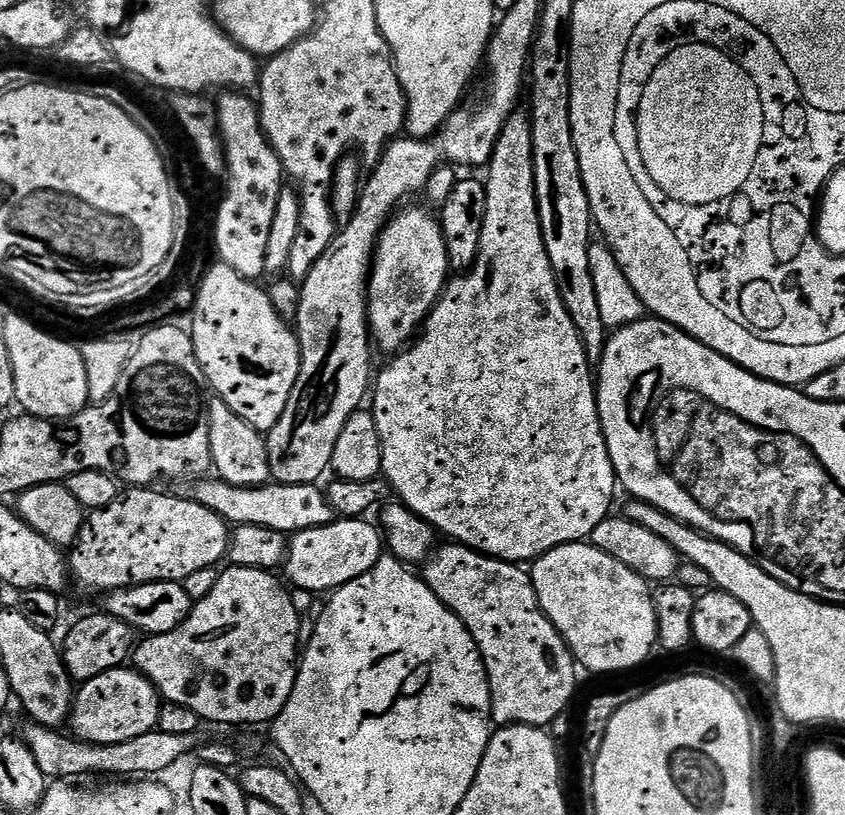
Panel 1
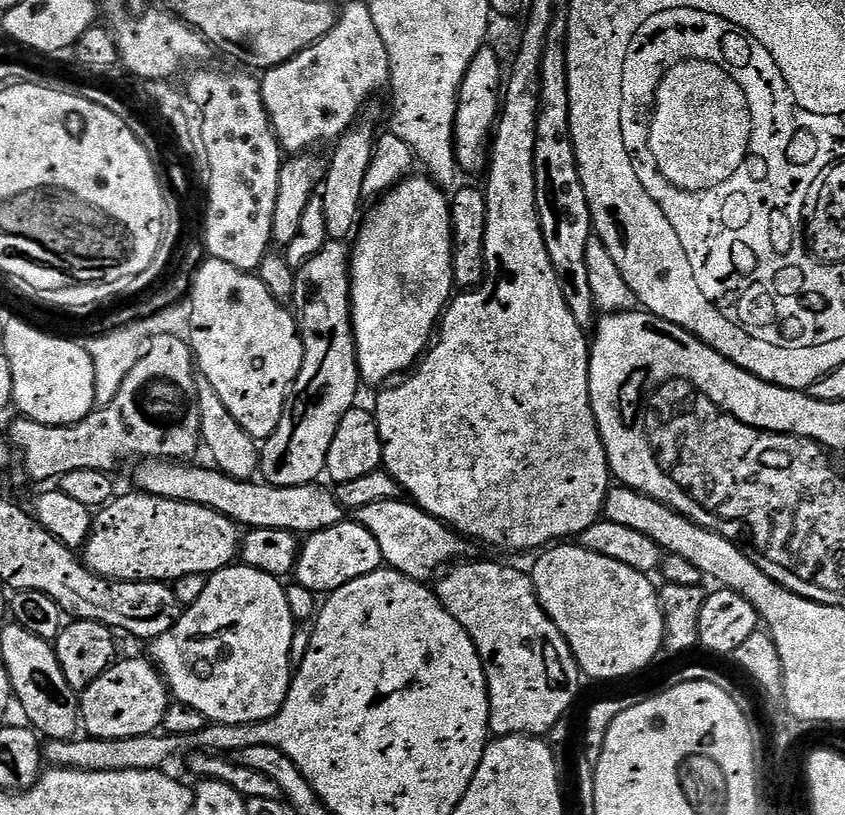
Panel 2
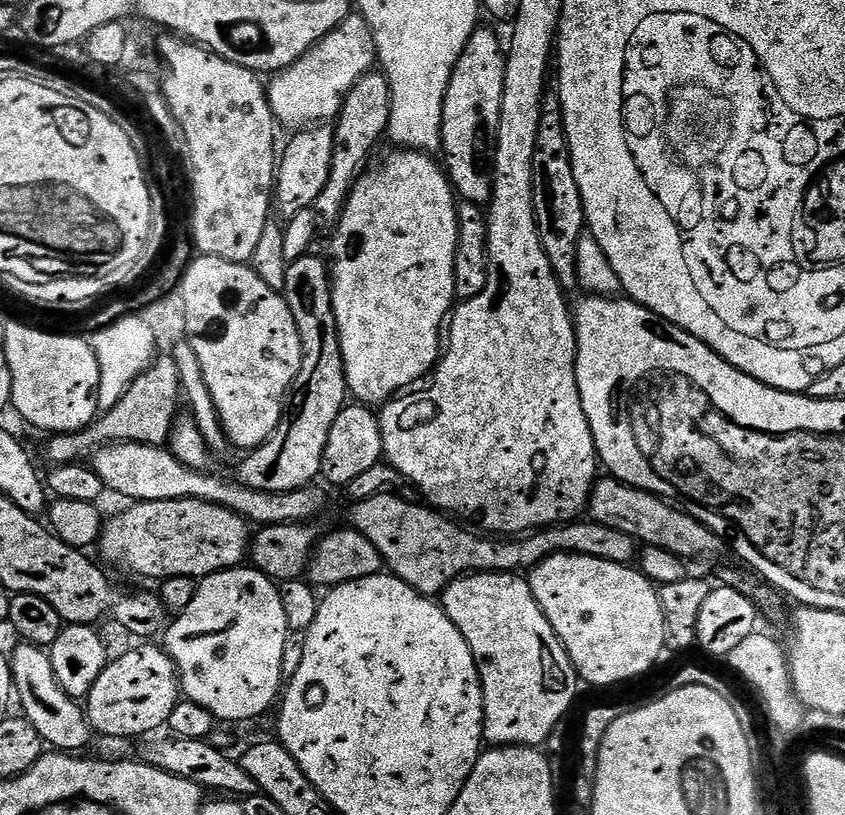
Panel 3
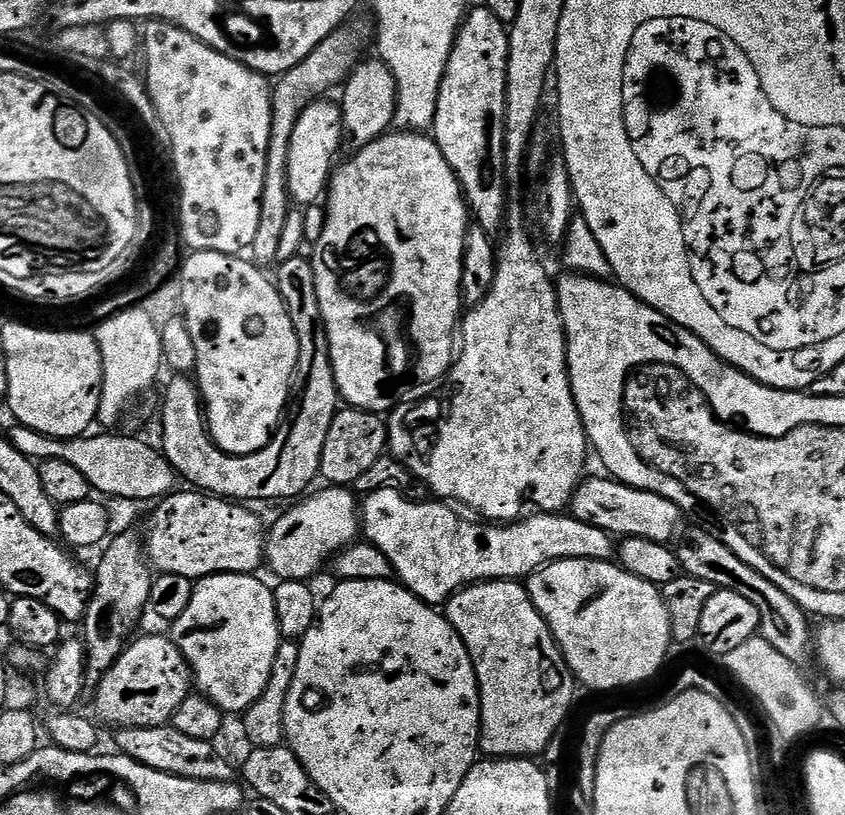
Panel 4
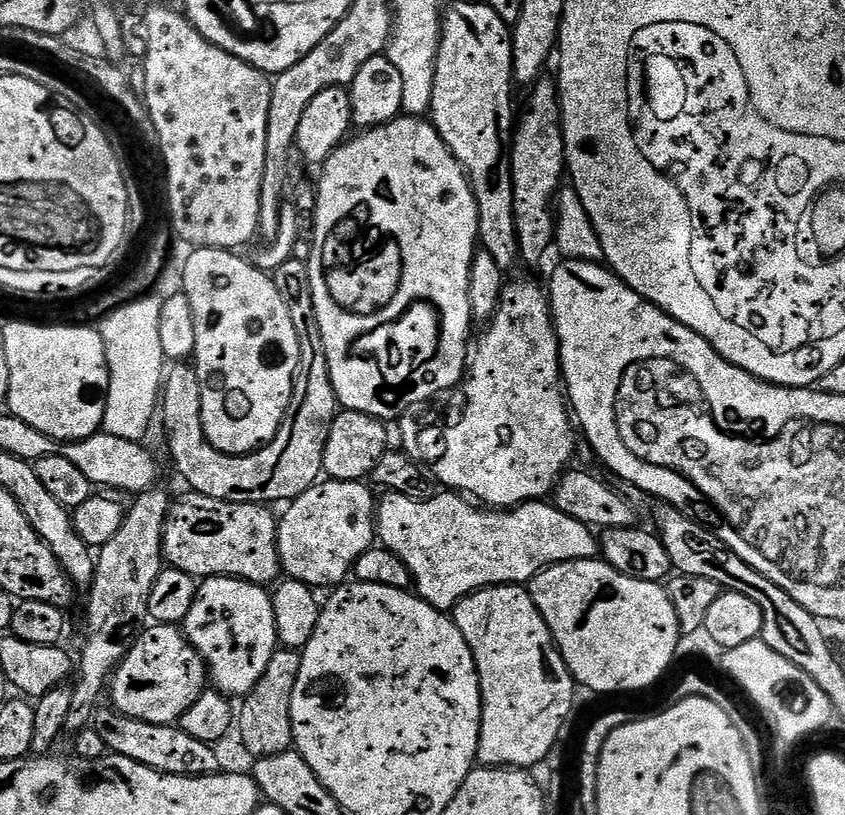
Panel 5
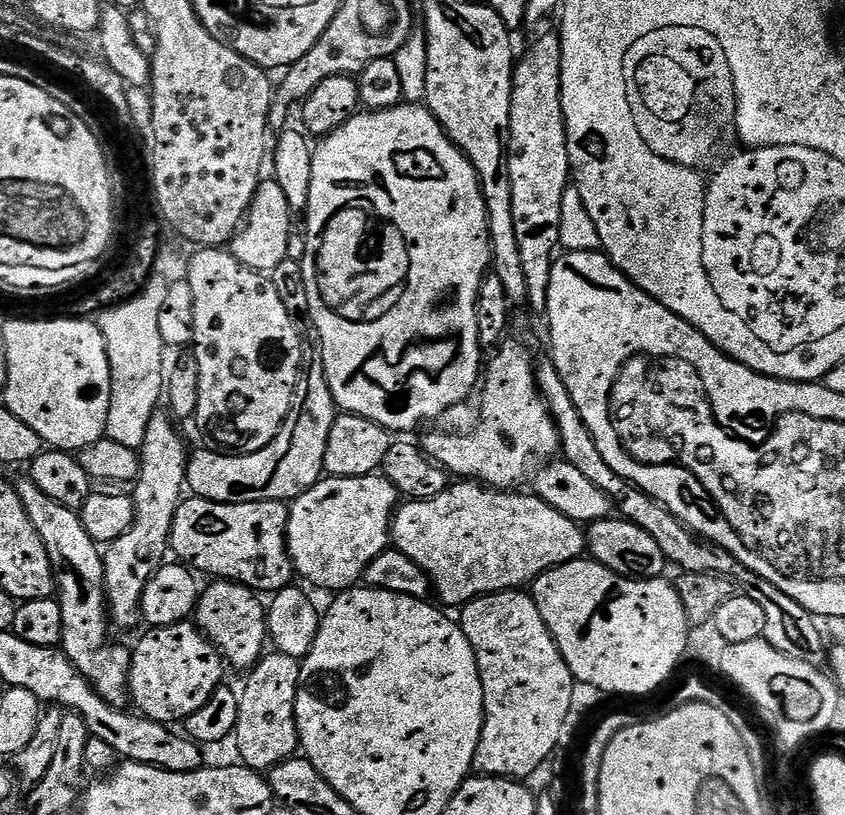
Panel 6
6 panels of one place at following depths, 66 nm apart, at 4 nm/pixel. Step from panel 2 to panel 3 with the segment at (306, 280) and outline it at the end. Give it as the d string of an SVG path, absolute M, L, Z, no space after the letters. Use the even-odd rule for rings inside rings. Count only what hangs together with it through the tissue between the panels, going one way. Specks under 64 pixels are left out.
M305 254L291 261L286 270L282 295L290 306L290 314L294 314L304 357L275 434L262 447L251 449L240 464L239 482L254 490L293 492L309 487L315 481L312 479L320 476L322 450L326 450L330 426L334 426L334 418L338 418L350 396L332 305L330 268L312 255Z

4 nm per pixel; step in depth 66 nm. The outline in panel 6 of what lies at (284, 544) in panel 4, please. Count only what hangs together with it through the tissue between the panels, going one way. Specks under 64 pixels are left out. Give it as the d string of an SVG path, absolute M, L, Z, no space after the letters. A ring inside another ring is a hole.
M382 474L358 478L325 475L313 488L291 501L288 510L288 556L295 575L309 580L316 588L329 588L332 594L347 592L359 585L367 567L390 548L392 517L397 507L396 487Z

